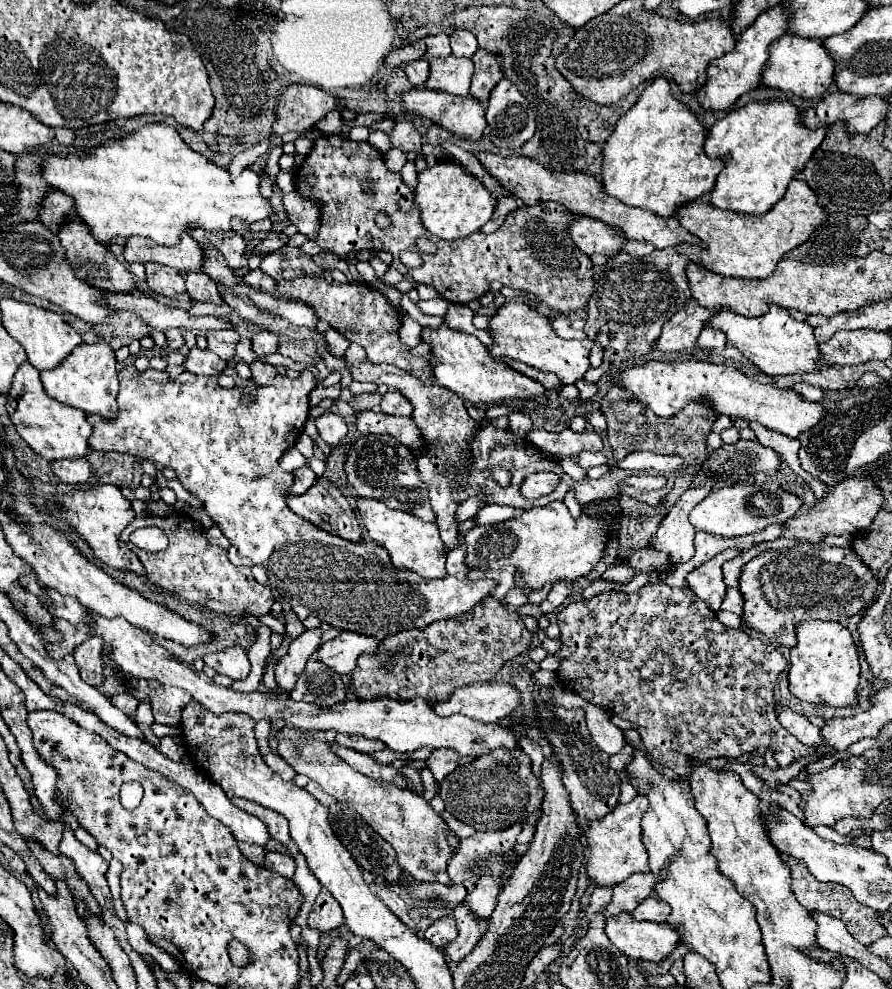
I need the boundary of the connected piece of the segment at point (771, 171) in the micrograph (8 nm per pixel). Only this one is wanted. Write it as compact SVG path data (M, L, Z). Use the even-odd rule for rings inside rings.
M768 101L748 103L720 119L710 129L704 143L708 157L724 161L724 169L716 179L708 203L744 215L768 213L784 197L790 179L804 169L806 161L826 135L826 129L816 129L814 133L802 129L798 117L800 113L790 101Z

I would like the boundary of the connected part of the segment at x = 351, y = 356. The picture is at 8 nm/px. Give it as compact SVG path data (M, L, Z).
M352 343L348 349L346 349L346 359L350 361L350 363L358 363L358 361L362 361L362 359L366 359L366 353L364 353L364 349L358 345L358 343Z

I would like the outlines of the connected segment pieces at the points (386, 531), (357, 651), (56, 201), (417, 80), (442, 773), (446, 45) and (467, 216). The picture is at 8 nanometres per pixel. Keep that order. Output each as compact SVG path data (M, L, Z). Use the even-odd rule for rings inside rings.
M364 497L358 499L358 511L362 517L362 525L368 531L368 537L388 551L392 565L396 569L408 569L408 571L414 571L420 577L428 577L428 579L448 575L446 567L444 567L446 557L442 553L442 541L438 537L438 527L434 523L418 521L416 517L410 517L408 513L386 507L382 501L364 499Z
M342 631L336 639L324 643L316 653L318 653L318 661L330 665L338 673L352 673L352 669L356 667L356 659L362 653L370 653L370 655L378 653L378 645L380 641L376 637Z
M52 189L40 203L38 221L42 221L50 231L58 233L58 227L62 225L66 213L74 213L72 201L62 191Z
M418 59L410 65L404 65L404 73L408 77L408 81L412 83L412 87L422 87L422 83L426 83L428 77L428 61L426 59Z
M450 749L432 751L430 757L426 759L426 767L432 771L436 781L442 781L458 765L462 765L462 757L458 757L458 753L450 753Z
M428 35L424 39L428 57L446 57L450 55L450 39L448 35Z
M438 161L434 167L428 167L418 175L414 203L420 209L422 225L438 239L448 241L468 237L480 231L480 227L492 217L496 207L496 201L490 197L484 185L476 177L466 175L464 169L452 161L450 163Z

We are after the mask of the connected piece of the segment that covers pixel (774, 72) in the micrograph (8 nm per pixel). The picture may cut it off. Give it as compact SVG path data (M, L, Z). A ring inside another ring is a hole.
M782 35L768 47L768 63L762 71L762 85L770 89L788 91L802 99L822 97L834 81L834 59L826 53L820 39L802 39Z

